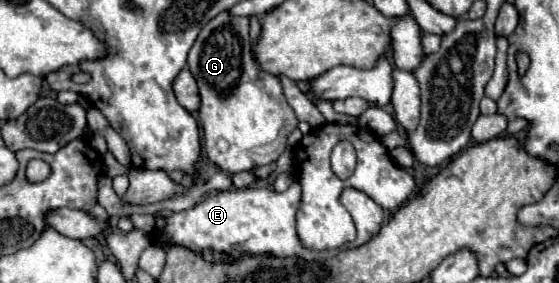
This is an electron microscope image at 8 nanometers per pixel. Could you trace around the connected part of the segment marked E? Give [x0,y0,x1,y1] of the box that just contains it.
[168,181,314,259]

